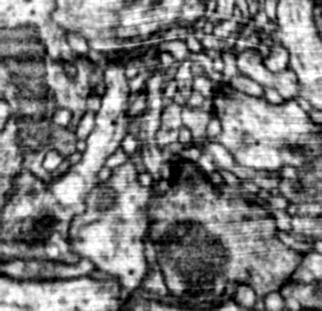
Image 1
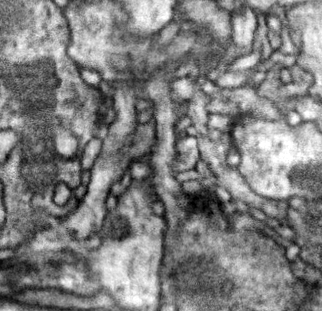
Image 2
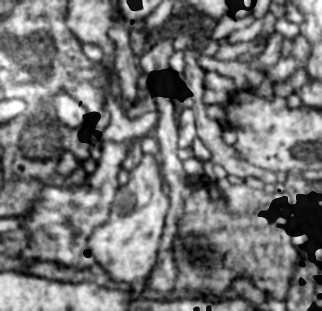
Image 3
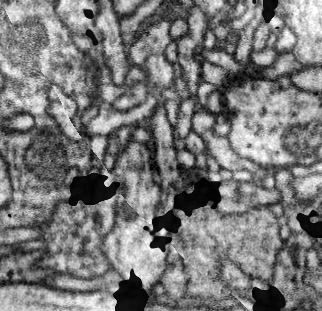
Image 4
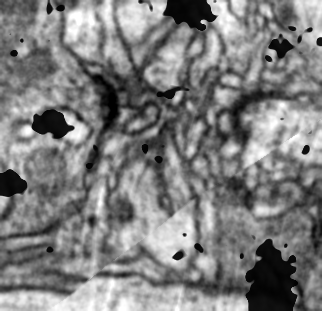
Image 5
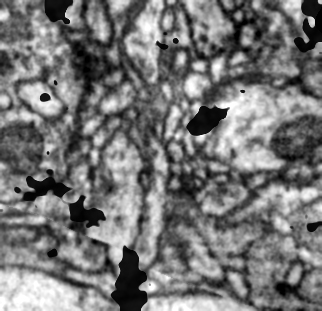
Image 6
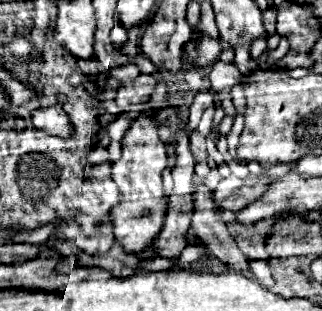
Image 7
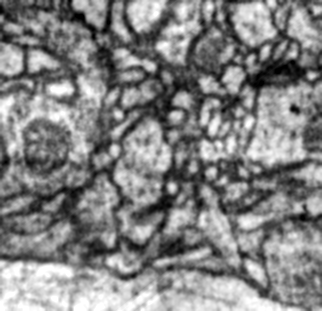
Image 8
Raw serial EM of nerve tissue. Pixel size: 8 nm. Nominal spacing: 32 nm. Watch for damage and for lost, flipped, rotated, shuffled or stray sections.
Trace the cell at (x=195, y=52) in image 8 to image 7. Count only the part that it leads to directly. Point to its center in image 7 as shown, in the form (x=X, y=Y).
(x=203, y=52)

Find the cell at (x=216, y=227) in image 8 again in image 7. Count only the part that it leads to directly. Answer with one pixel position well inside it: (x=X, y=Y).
(x=211, y=228)

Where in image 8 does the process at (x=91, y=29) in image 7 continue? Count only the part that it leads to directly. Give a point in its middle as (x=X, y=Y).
(x=91, y=0)

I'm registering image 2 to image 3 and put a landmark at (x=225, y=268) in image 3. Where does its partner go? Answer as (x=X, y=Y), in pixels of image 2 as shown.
(x=223, y=295)

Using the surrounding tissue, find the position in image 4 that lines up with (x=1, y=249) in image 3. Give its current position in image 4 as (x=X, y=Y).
(x=10, y=261)

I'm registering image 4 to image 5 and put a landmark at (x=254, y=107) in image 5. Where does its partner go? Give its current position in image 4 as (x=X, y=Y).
(x=239, y=88)

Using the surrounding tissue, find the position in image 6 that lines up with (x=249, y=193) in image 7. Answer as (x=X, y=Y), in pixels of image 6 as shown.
(x=226, y=199)

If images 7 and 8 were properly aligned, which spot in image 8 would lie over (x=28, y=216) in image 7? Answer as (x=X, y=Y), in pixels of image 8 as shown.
(x=40, y=185)

